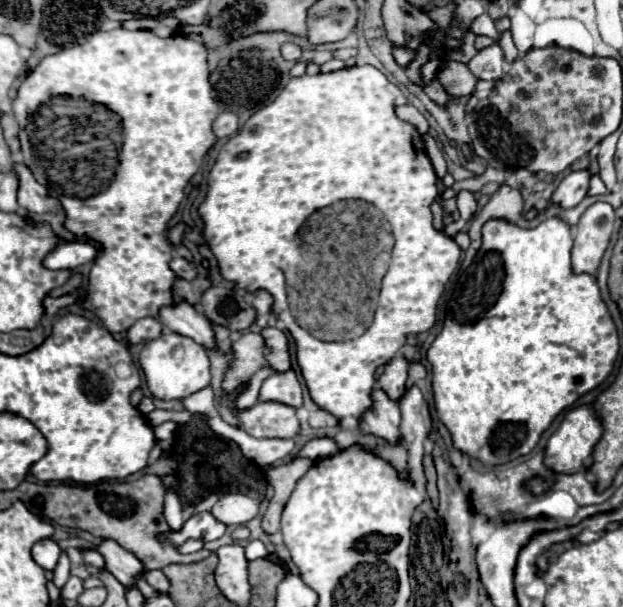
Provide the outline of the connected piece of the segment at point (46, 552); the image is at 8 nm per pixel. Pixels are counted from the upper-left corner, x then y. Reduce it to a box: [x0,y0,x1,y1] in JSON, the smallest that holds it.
[33,538,61,570]

